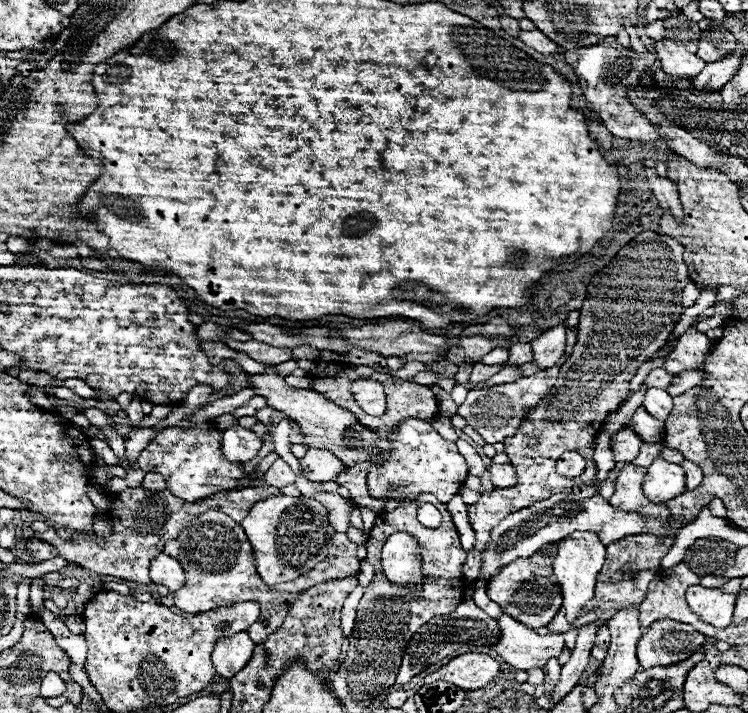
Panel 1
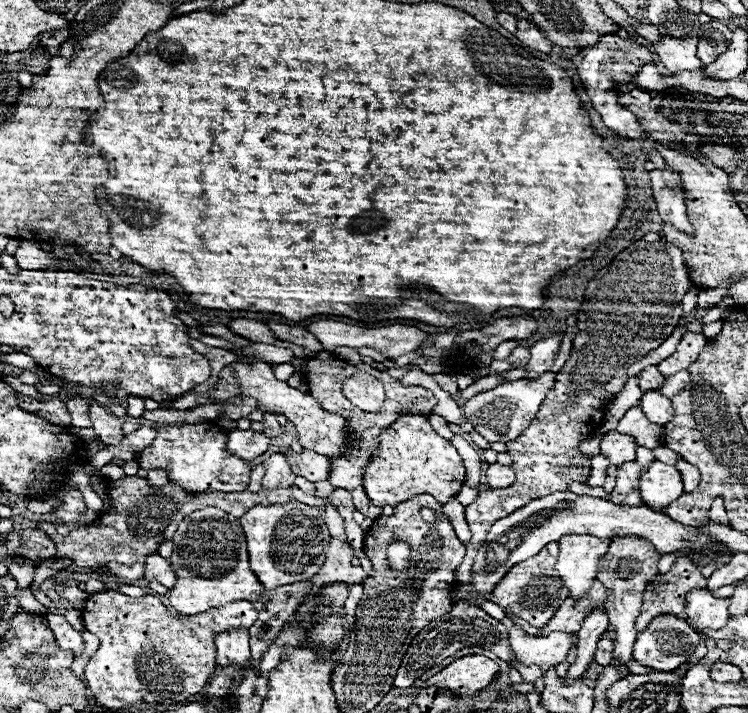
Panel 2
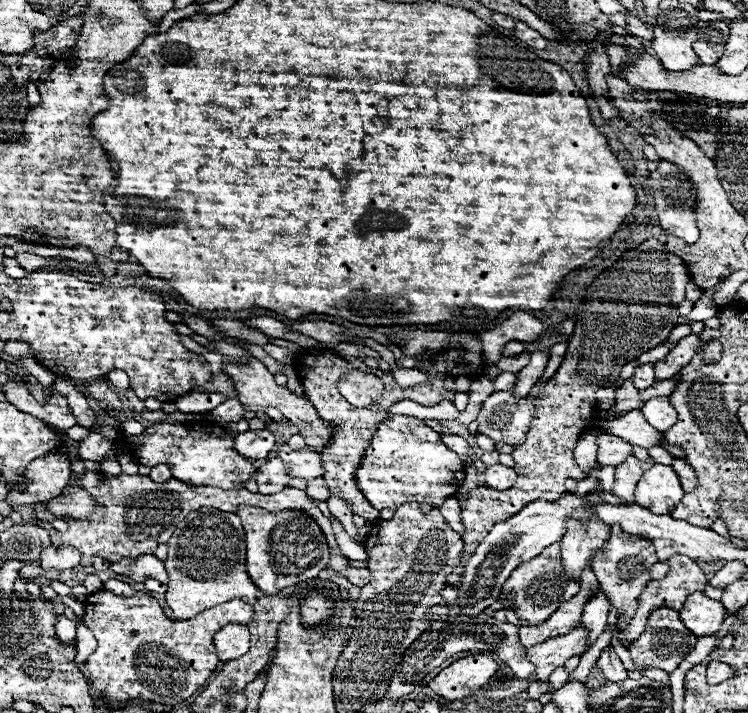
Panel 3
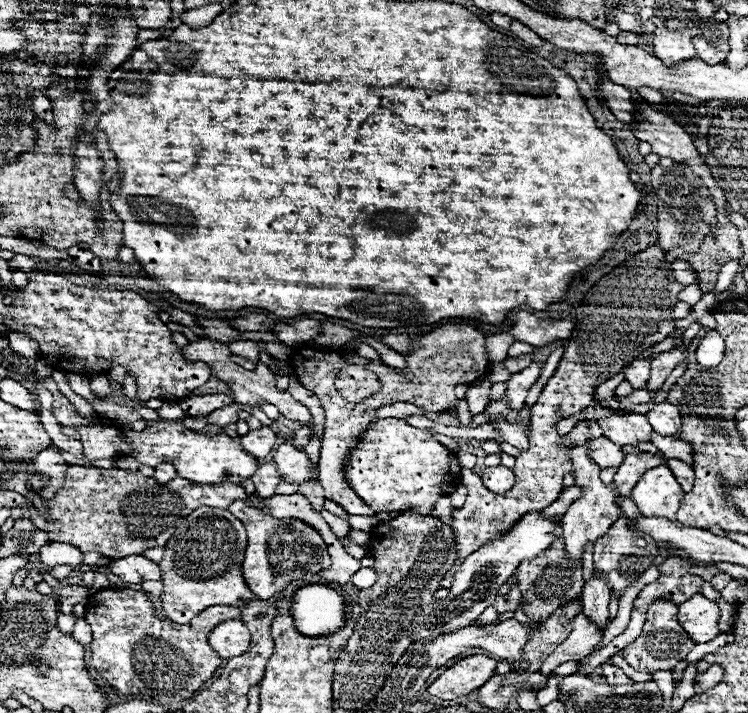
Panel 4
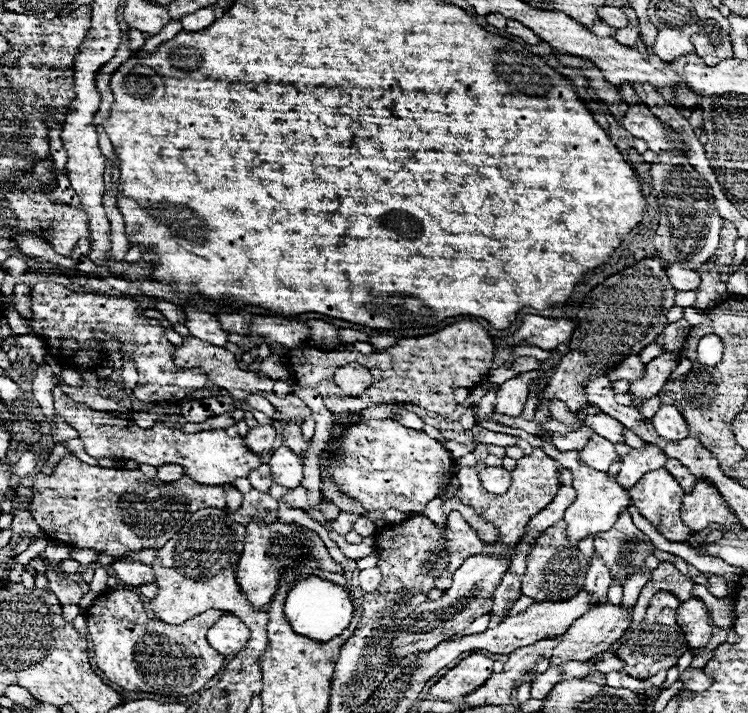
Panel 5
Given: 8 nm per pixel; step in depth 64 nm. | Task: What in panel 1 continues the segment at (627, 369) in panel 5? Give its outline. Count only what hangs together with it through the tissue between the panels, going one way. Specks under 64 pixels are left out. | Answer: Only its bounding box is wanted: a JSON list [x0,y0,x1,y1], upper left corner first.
[644,368,676,390]

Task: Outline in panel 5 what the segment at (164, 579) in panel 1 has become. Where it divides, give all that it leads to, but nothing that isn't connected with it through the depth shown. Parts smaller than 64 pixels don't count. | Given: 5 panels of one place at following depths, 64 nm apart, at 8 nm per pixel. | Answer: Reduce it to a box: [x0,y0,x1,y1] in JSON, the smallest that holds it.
[112,560,156,586]

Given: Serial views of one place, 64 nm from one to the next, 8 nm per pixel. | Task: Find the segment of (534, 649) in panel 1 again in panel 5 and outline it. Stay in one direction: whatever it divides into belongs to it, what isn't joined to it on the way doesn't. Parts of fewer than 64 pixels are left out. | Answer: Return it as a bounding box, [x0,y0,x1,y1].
[550,602,630,666]

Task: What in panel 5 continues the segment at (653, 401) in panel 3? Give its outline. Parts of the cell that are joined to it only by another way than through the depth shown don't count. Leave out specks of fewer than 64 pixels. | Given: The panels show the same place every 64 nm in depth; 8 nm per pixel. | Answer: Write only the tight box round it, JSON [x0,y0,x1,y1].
[650,404,688,440]

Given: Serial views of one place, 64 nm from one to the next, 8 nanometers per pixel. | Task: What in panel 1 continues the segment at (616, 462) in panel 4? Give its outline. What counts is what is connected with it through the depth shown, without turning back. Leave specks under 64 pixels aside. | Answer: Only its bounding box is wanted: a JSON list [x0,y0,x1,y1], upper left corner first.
[612,430,644,462]

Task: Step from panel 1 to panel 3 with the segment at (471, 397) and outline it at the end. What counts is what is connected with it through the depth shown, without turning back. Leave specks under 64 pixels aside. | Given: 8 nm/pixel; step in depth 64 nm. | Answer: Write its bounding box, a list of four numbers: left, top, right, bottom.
[476,382,546,444]

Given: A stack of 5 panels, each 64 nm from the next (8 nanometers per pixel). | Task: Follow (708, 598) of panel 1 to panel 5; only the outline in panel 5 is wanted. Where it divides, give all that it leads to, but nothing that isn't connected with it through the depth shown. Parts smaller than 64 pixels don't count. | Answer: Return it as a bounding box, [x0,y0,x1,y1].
[676,598,712,648]

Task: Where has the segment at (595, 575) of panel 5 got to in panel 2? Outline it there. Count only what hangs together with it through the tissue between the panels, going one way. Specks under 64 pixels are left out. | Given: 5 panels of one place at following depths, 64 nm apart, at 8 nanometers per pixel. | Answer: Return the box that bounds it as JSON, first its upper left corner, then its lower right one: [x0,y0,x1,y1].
[564,608,608,684]

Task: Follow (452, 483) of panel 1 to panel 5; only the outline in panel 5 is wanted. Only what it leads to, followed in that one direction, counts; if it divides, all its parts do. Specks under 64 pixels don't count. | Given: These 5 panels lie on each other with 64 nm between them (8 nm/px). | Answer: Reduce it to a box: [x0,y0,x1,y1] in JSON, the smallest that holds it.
[320,418,454,514]

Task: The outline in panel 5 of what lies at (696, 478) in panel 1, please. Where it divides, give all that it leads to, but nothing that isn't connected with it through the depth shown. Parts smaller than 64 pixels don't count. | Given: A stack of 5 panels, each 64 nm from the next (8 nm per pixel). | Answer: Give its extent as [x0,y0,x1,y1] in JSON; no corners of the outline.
[664,458,696,494]

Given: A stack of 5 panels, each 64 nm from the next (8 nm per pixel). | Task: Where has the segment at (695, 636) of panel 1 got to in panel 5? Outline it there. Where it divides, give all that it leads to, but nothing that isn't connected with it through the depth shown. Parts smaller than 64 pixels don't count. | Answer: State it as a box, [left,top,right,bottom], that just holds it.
[616,592,690,678]

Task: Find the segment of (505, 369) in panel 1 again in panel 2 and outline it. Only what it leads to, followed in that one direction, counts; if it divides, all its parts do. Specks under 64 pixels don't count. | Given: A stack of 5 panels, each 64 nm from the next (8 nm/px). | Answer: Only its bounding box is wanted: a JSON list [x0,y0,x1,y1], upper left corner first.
[454,374,506,406]

